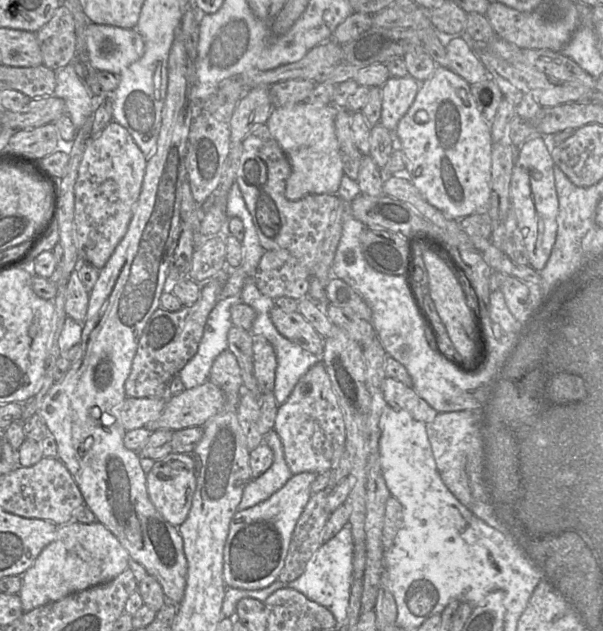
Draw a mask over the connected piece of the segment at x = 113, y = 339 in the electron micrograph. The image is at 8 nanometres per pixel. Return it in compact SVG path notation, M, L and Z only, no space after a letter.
M181 22L169 55L169 80L162 127L155 154L147 160L141 192L127 232L115 248L89 293L88 310L83 322L81 337L82 355L66 375L45 394L36 412L45 421L56 440L59 460L75 480L85 505L94 513L97 522L107 527L127 550L132 560L140 563L147 573L160 583L167 603L180 604L184 598L188 563L183 539L177 527L170 524L152 504L146 486L147 475L141 467L138 452L124 446L125 429L121 425L119 410L127 398L125 382L128 379L140 337L152 314L160 308L166 279L173 264L173 252L181 231L182 185L186 180L186 152L188 135L194 118L202 111L197 98L194 61L181 39Z

